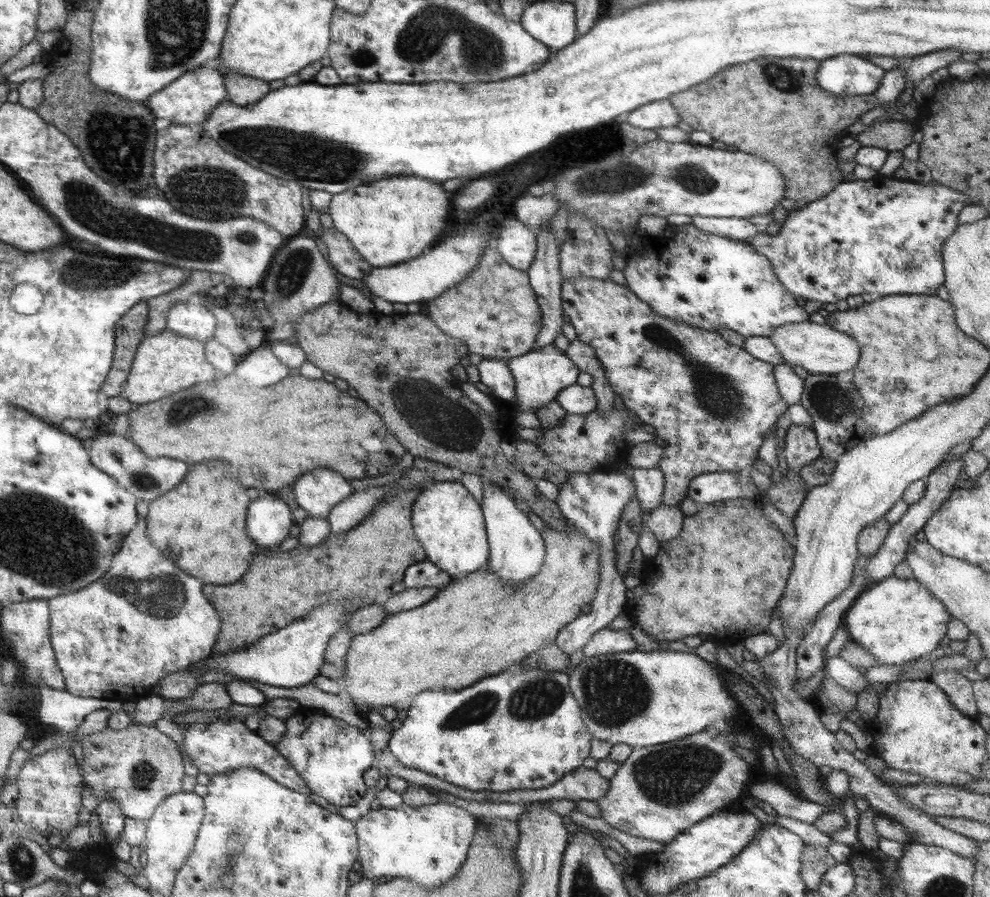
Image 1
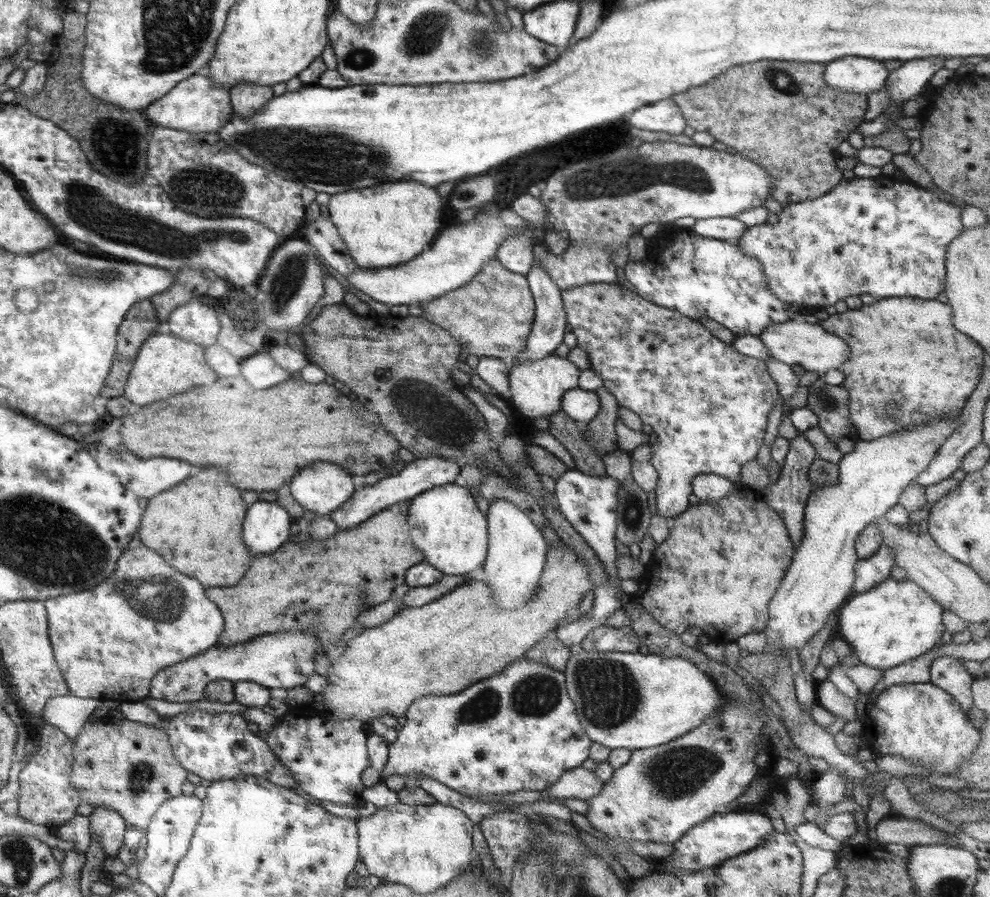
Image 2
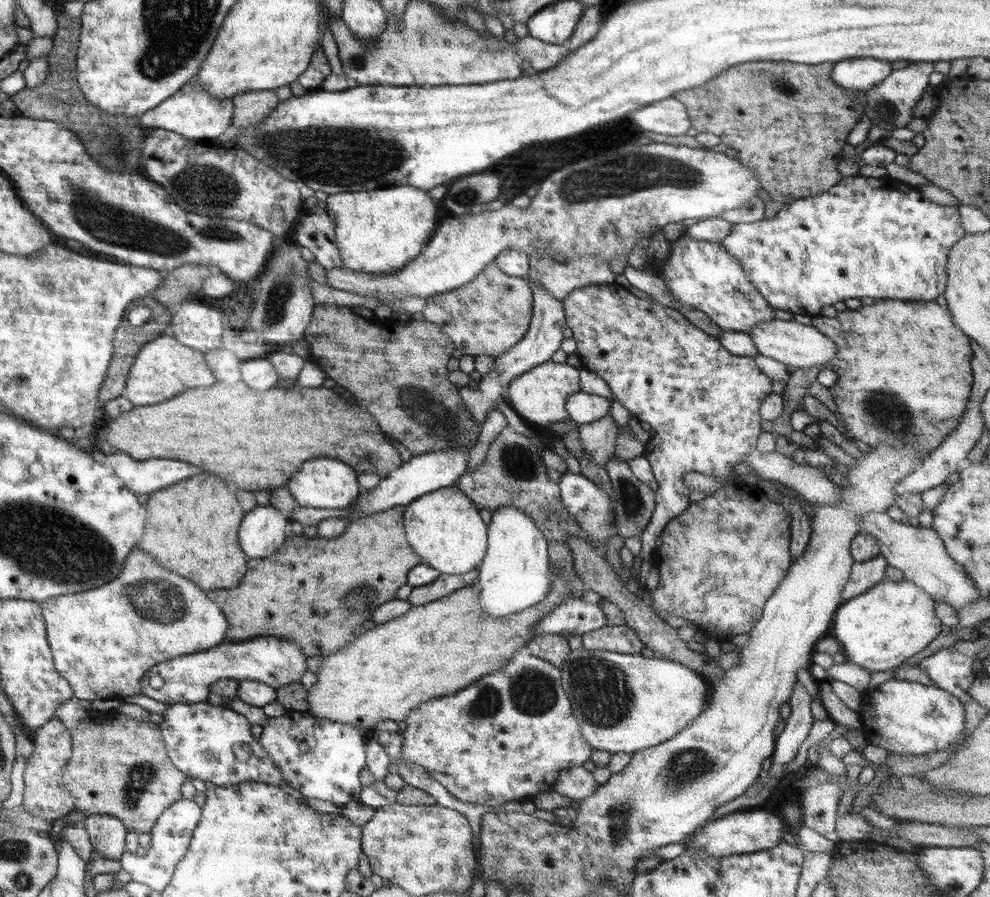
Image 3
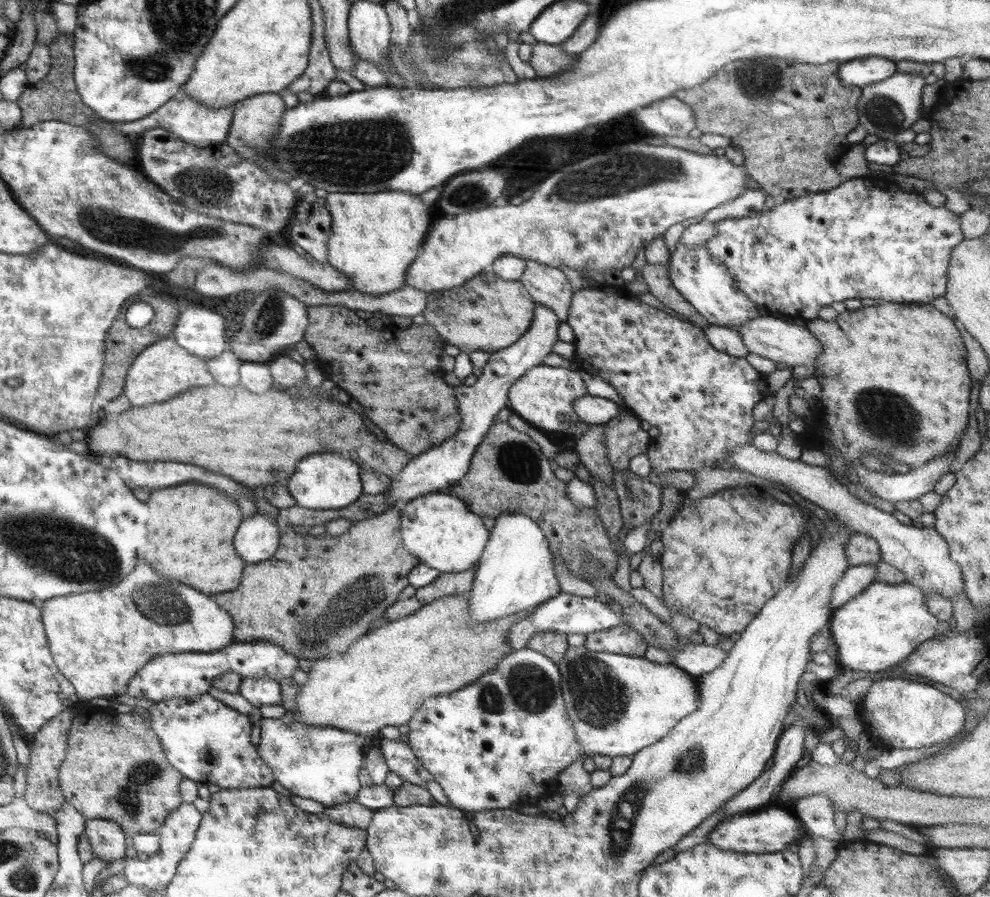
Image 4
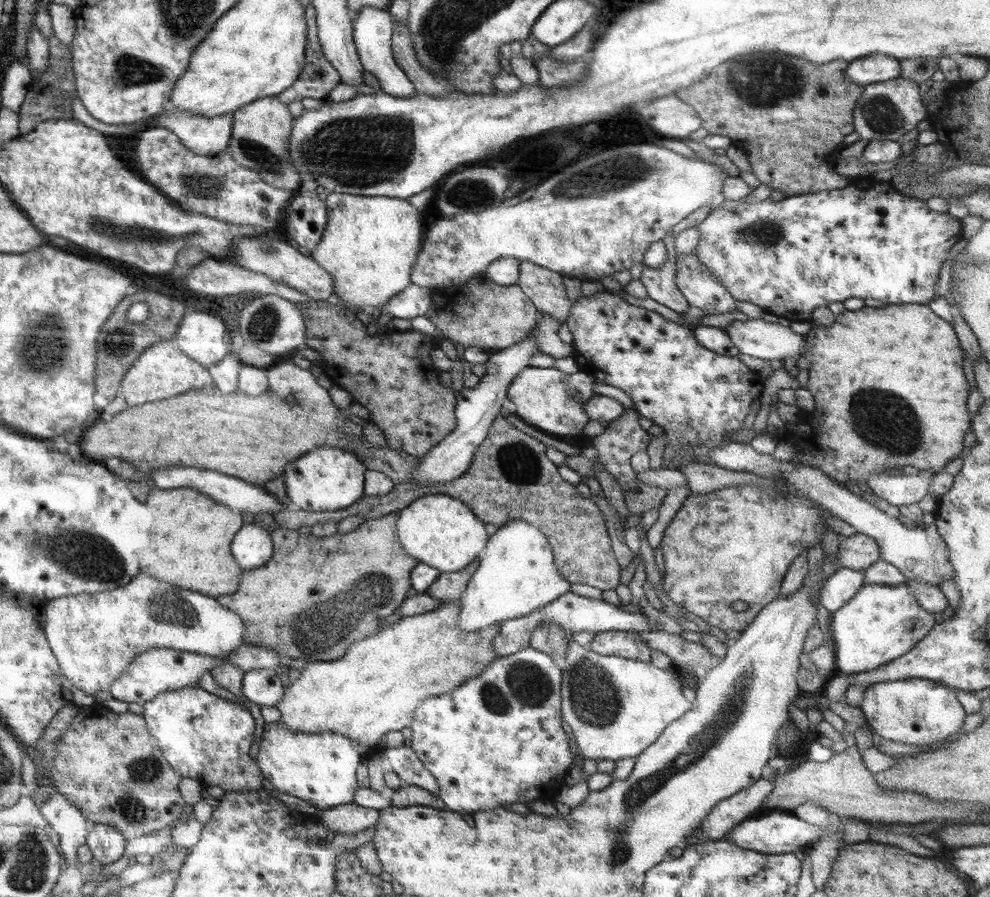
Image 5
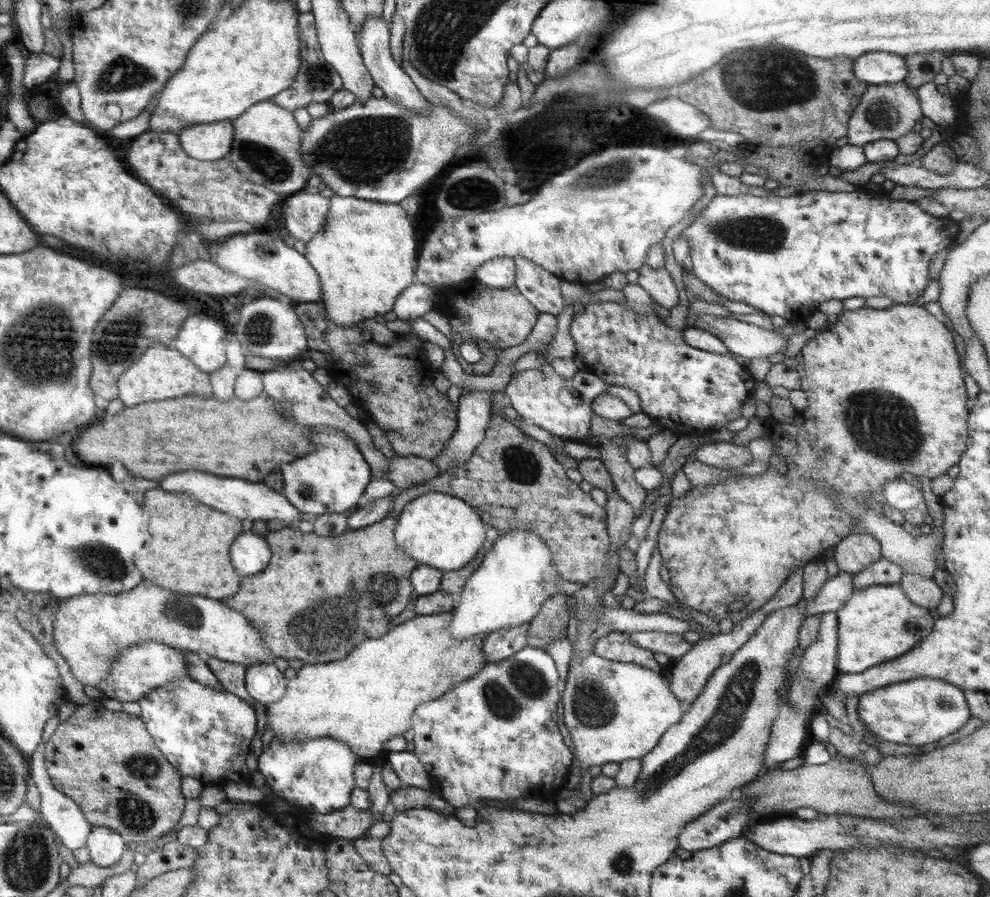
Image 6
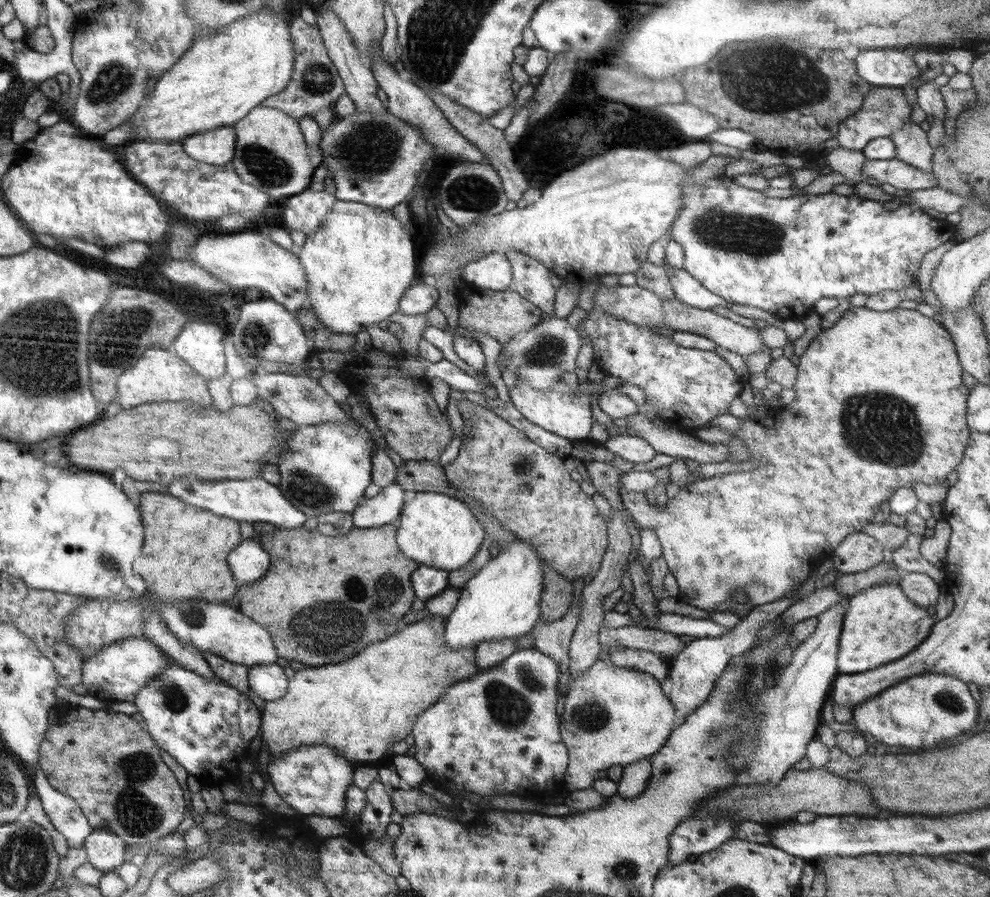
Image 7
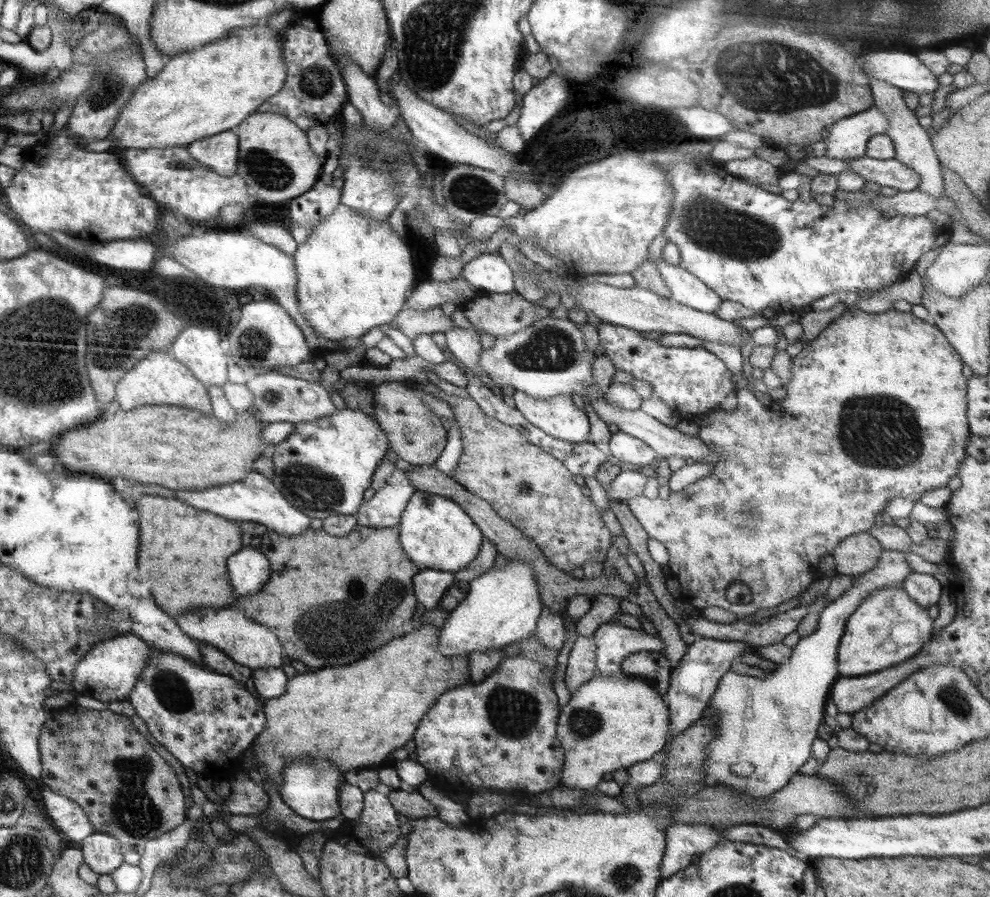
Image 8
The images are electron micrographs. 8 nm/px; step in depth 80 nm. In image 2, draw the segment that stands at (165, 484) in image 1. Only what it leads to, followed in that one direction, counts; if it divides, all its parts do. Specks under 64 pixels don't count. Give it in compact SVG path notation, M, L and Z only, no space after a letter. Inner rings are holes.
M122 442L116 447L109 448L103 443L96 445L96 459L98 464L110 473L117 475L124 486L134 491L134 494L141 495L142 498L154 498L164 490L172 489L172 486L180 484L188 476L192 476L192 466L182 460L172 460L172 458L138 458L129 447L125 447Z

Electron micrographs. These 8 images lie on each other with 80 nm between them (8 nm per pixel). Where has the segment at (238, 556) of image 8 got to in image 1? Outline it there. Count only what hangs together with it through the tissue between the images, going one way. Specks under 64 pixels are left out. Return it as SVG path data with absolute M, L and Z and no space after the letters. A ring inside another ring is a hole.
M266 494L253 502L247 531L258 548L273 547L288 538L290 526L296 523L289 504L275 494Z

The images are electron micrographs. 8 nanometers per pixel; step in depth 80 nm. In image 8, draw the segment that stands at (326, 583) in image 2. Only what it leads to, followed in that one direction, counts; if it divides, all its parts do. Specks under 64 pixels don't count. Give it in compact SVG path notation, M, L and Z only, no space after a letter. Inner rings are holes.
M357 524L352 529L352 532L343 537L332 536L322 529L308 528L297 535L280 534L275 530L267 529L261 535L261 540L261 545L258 548L268 556L269 562L272 564L271 577L262 592L258 590L256 594L240 597L235 606L251 619L254 619L254 622L262 623L264 626L275 631L281 641L281 645L285 647L286 656L290 656L293 660L300 660L300 662L303 662L312 670L342 666L342 664L349 665L352 662L356 662L356 660L360 660L362 656L366 656L370 650L376 650L378 646L384 646L392 638L404 635L404 628L402 626L404 626L404 622L412 619L415 608L419 605L412 589L412 579L419 571L419 568L406 556L399 541L398 527L370 528Z

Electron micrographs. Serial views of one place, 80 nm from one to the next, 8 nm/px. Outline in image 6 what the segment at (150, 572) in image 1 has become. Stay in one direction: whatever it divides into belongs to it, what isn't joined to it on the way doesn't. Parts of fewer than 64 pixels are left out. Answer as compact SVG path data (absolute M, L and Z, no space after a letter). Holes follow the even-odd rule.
M148 580L138 585L132 592L117 595L84 595L66 599L65 604L62 604L61 608L57 610L54 625L57 650L60 650L66 662L69 663L74 678L77 678L84 687L96 687L103 678L109 676L111 664L121 650L150 641L241 664L247 668L253 664L272 663L275 657L273 651L265 646L260 631L241 611L226 606L218 599L204 598L196 594L178 594L178 592L154 586L154 582L148 582Z

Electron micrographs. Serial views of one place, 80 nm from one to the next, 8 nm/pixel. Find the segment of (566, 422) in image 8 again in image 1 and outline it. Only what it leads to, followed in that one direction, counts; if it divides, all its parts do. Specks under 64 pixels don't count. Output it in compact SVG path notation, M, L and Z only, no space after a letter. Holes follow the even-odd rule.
M553 344L510 358L507 365L514 378L514 388L516 389L517 402L520 404L519 408L530 409L531 411L554 401L561 390L577 383L581 372L572 362L572 359L568 358L565 352L562 352Z

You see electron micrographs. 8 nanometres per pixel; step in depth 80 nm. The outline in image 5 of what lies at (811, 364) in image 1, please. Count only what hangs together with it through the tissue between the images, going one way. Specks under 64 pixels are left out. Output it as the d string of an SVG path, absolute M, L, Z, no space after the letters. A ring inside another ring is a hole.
M762 318L756 320L746 320L746 322L733 321L728 327L722 328L732 344L738 348L738 352L748 356L755 356L756 358L763 358L764 360L781 360L786 358L799 359L806 353L806 336L796 334L792 328L782 326L778 322L766 322Z

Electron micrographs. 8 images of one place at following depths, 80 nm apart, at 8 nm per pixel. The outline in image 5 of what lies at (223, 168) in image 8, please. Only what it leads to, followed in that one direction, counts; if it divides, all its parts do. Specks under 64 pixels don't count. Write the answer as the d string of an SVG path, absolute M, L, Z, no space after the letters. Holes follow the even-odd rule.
M172 108L161 113L155 122L147 120L144 129L149 126L166 127L178 135L190 150L201 155L215 155L226 150L232 138L233 114L221 114L207 117L192 111Z

